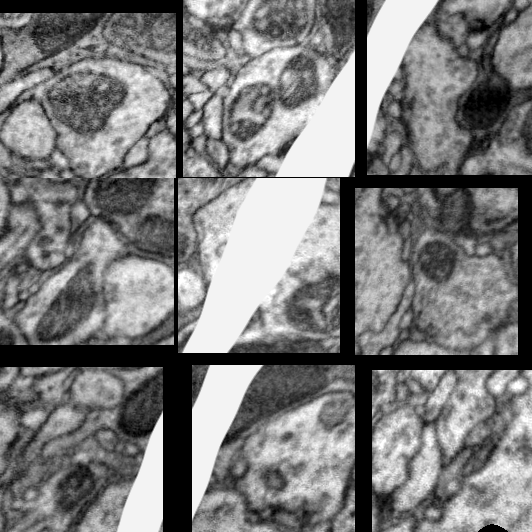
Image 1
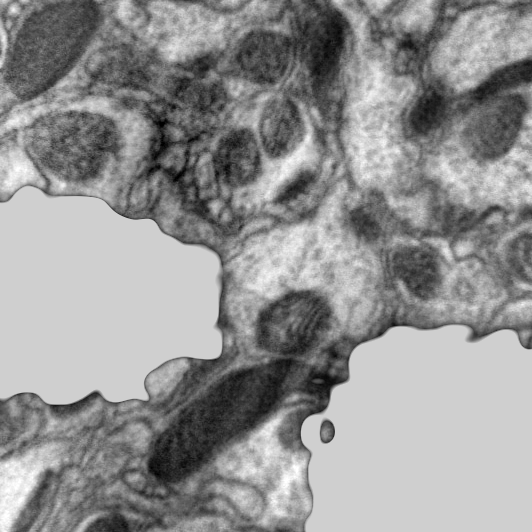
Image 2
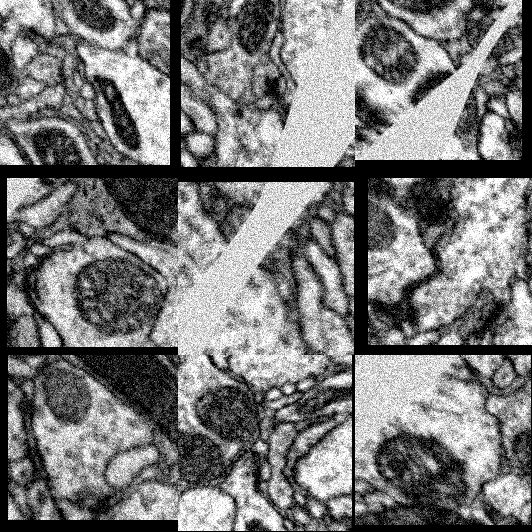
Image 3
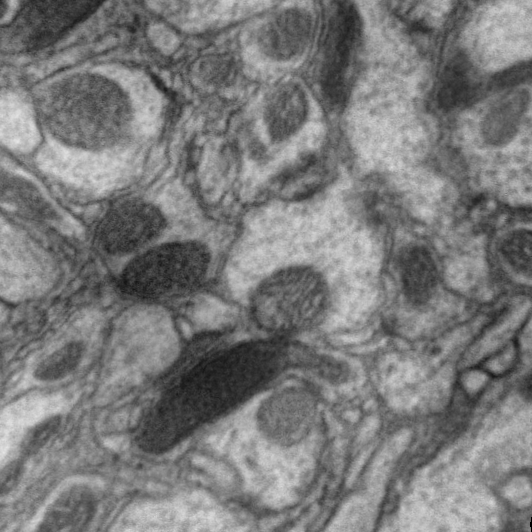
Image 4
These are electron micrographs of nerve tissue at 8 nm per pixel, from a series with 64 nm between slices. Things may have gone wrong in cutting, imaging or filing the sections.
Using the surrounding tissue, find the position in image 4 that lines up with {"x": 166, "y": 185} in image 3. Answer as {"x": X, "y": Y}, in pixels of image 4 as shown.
{"x": 31, "y": 0}

